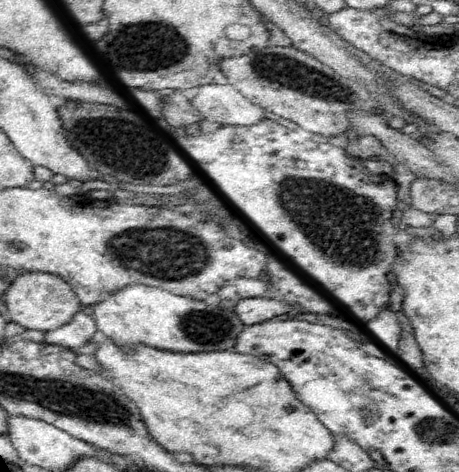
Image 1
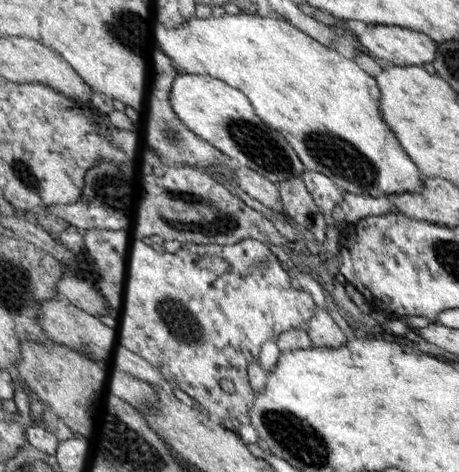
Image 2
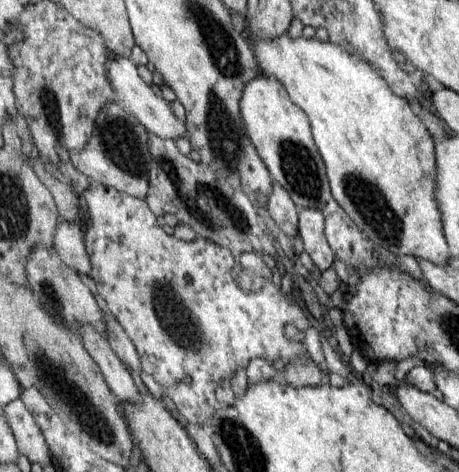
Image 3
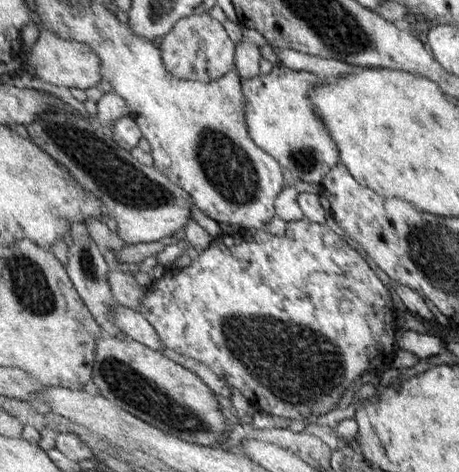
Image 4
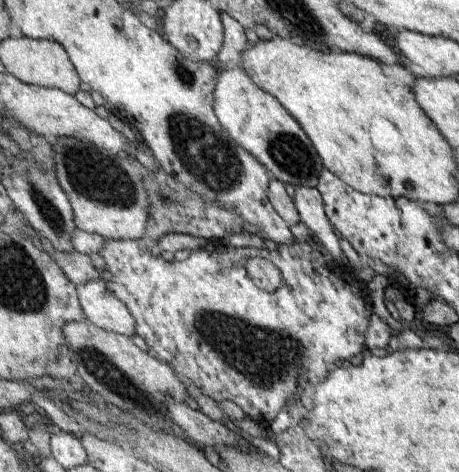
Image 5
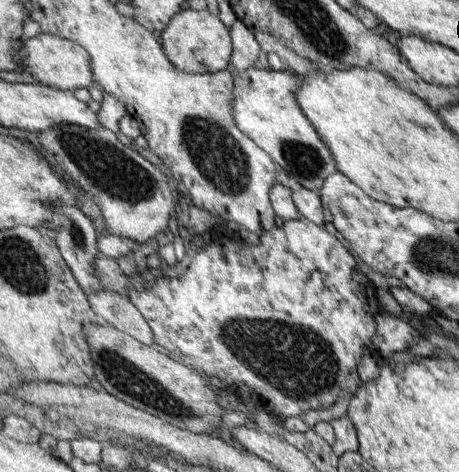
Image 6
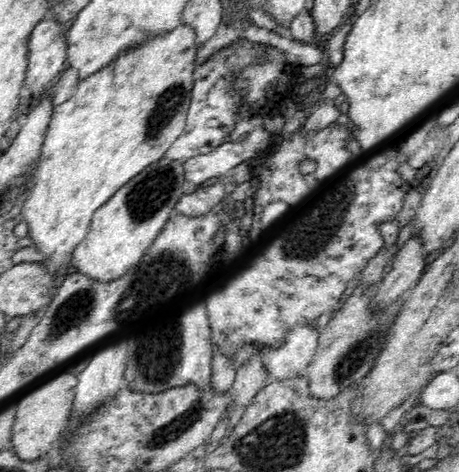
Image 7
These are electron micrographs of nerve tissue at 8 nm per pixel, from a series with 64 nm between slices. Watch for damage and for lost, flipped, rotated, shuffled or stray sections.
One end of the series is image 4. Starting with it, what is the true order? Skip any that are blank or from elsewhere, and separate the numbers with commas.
4, 6, 1, 5, 7, 3, 2

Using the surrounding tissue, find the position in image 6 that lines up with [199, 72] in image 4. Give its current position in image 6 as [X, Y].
[196, 69]

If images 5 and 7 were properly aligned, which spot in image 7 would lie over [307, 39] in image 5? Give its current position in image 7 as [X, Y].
[34, 176]

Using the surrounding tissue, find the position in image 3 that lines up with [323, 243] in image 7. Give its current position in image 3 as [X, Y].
[169, 327]

